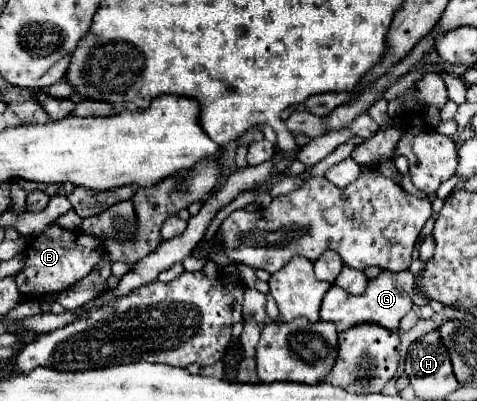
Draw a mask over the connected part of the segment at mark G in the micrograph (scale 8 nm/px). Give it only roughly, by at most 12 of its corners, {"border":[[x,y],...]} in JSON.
{"border":[[383,269],[363,295],[333,285],[321,321],[395,331],[413,307],[409,269]]}

